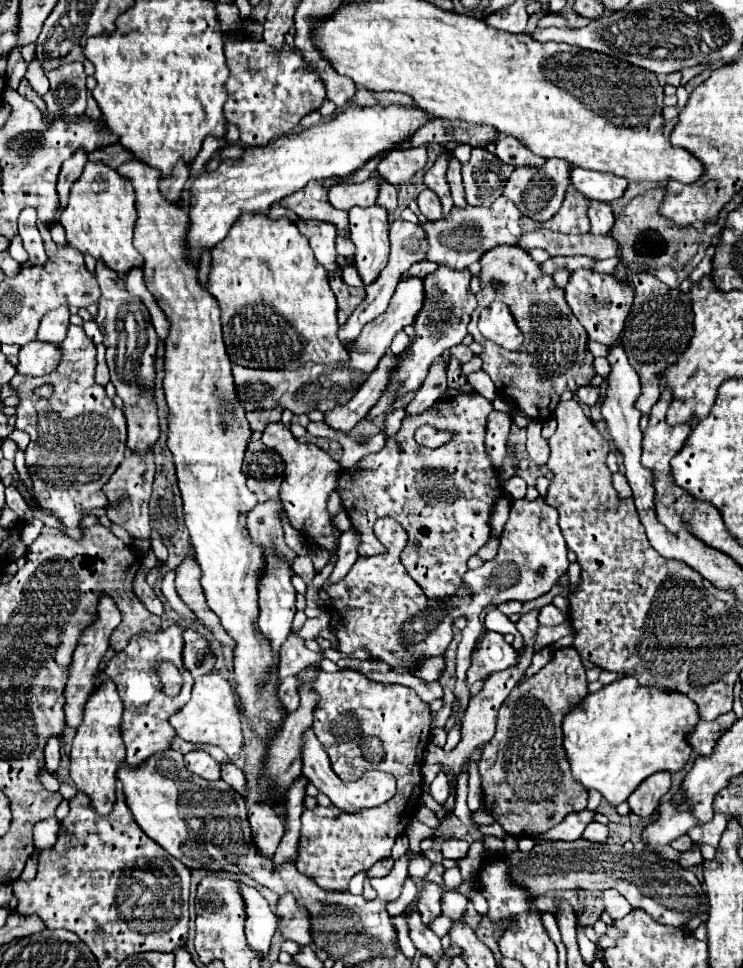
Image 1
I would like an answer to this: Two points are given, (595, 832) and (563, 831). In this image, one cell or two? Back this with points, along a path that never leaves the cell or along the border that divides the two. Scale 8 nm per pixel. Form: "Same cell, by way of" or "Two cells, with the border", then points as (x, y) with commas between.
Two cells, with the border (581, 839), (581, 836), (584, 830), (586, 829), (587, 825), (589, 825), (590, 822), (595, 821)

